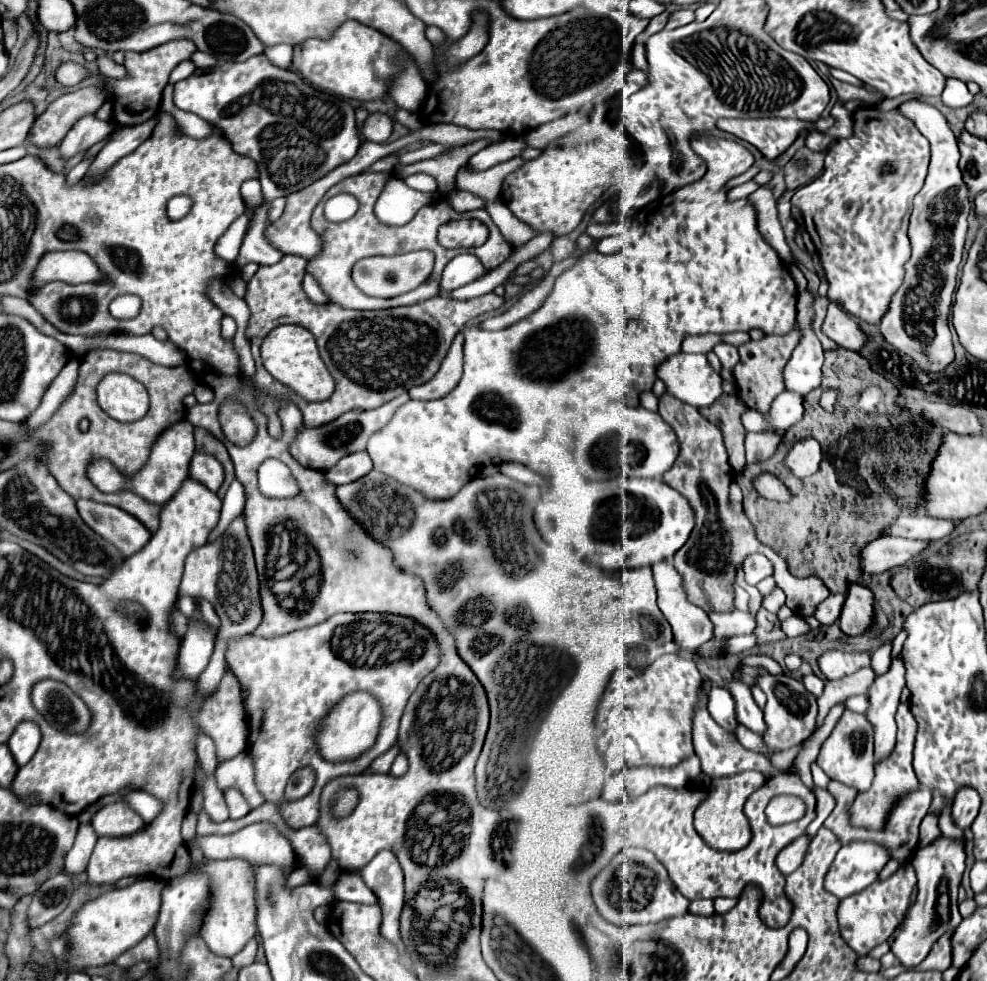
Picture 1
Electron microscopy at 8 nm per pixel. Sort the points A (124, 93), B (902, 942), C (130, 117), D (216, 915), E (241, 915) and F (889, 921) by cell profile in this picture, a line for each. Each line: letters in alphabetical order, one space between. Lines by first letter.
A C
B
D E
F

